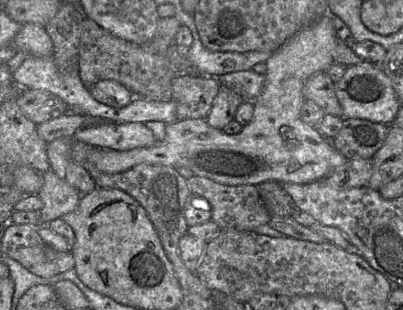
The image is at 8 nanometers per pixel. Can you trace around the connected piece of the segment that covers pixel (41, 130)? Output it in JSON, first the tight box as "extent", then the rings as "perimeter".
{"extent":[37,113,104,143],"perimeter":[[[67,113],[39,124],[37,133],[41,139],[50,143],[57,138],[73,138],[79,129],[94,125],[99,121],[104,120],[94,119],[84,114]]]}

